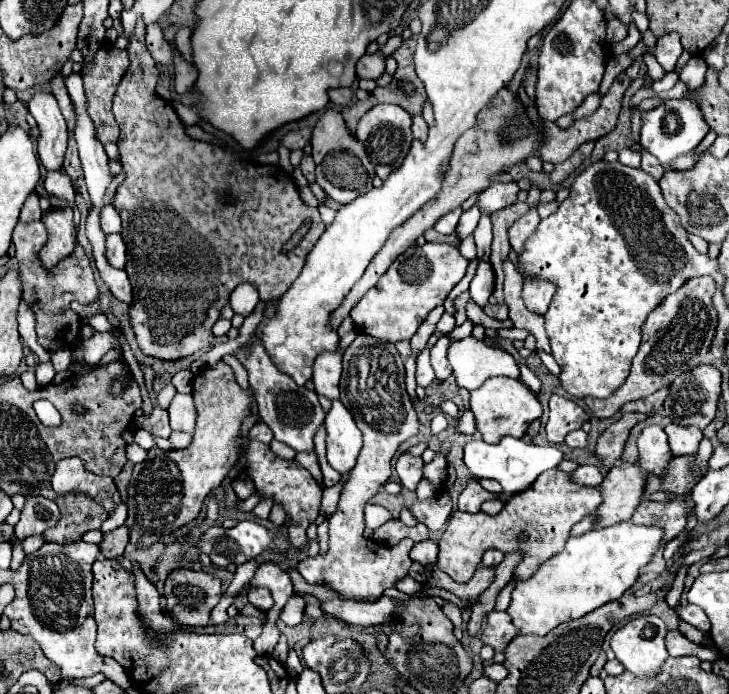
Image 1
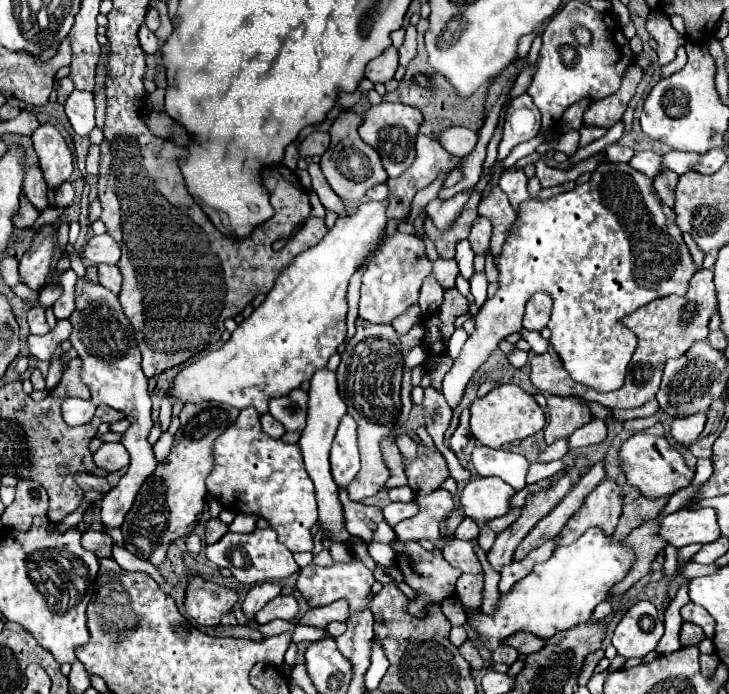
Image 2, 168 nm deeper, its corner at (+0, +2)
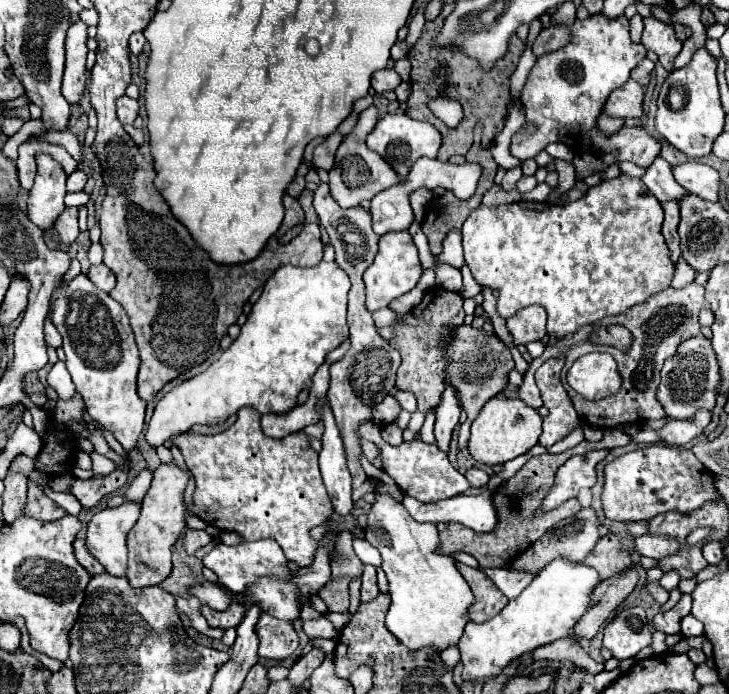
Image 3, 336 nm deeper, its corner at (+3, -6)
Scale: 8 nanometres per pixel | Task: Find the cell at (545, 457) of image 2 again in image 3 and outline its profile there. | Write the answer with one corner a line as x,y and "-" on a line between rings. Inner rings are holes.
373,422
362,424
359,433
362,439
369,440
378,446
383,472
387,476
391,476
391,480
401,488
401,492
405,496
413,496
419,502
429,504
429,502
439,502
443,498
453,498
453,496
473,488
461,472
457,472
455,468
453,470
449,468
451,466
449,458
443,460
441,454
445,454
445,452
441,452
435,444
425,444
421,440
403,442
401,446
385,444
385,440
381,437
380,427

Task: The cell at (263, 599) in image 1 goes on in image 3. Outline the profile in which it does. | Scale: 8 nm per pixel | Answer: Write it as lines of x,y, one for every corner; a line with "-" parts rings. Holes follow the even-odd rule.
267,612
261,614
255,630
259,636
259,656
263,658
283,660
289,658
299,646
299,638
293,626
287,620
267,616

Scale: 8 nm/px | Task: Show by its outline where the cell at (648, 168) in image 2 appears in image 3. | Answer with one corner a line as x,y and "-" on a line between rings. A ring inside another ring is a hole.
655,158
655,162
645,168
645,174
641,180
659,202
681,200
685,194
685,188
677,184
677,180
671,174
671,166
663,158

